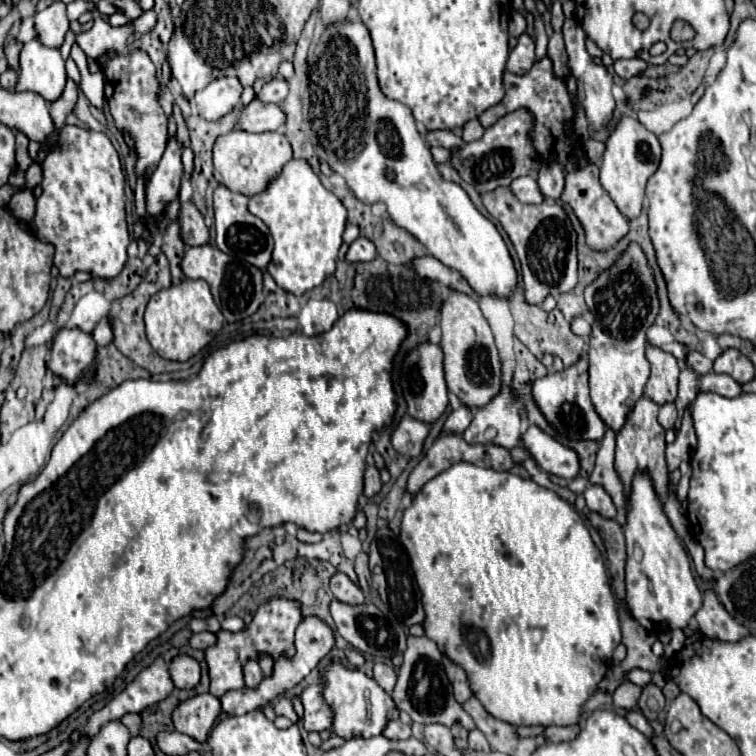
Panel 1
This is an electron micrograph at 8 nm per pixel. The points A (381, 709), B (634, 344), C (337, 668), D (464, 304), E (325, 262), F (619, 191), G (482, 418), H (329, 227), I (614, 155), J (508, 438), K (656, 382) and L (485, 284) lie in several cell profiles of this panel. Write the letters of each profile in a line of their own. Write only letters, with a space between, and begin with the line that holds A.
A C
B
D
E H
F I
G J
K
L

